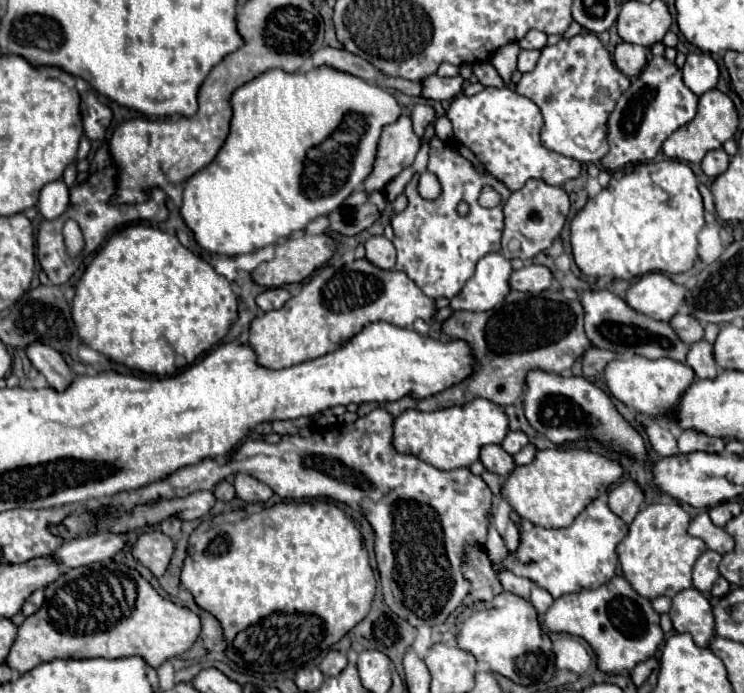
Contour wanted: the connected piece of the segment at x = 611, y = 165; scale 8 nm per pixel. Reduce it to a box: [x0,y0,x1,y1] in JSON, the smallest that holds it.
[602,57,698,169]

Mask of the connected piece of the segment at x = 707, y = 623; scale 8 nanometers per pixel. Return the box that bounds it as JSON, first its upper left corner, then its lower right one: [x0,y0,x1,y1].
[670,589,714,647]

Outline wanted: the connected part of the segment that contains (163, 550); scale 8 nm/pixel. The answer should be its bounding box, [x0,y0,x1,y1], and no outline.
[132,531,174,577]

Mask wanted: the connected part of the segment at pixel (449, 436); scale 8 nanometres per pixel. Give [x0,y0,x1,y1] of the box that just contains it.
[392,399,508,471]

